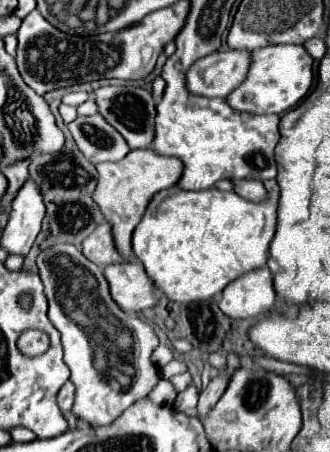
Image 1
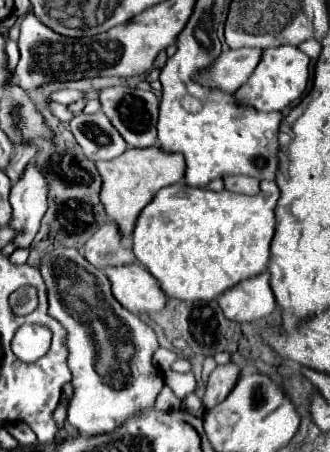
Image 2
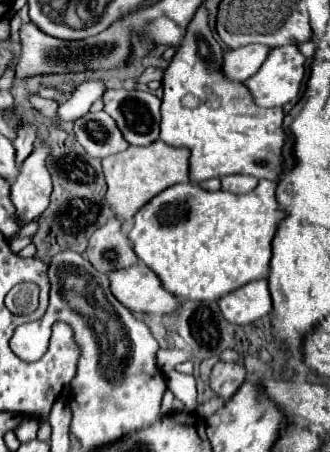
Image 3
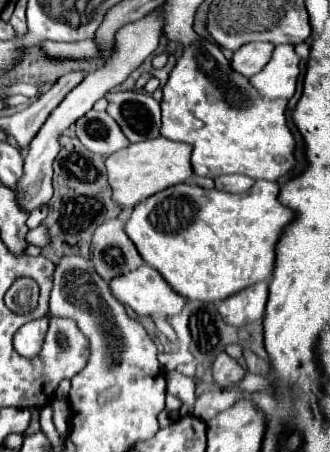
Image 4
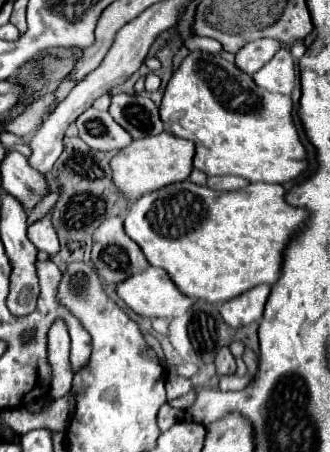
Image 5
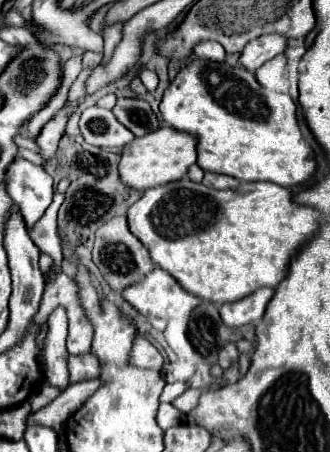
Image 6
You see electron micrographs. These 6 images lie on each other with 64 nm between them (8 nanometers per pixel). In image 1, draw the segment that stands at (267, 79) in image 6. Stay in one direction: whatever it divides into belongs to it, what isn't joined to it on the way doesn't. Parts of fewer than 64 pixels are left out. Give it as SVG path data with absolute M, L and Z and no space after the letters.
M296 44L266 46L252 52L252 68L248 78L228 96L234 110L252 114L282 114L294 108L312 86L312 56Z

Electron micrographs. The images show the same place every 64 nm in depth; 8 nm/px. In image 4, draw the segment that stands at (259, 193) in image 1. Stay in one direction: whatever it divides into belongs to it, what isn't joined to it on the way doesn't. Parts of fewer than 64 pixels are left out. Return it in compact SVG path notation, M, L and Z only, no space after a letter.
M232 174L232 176L218 176L214 178L214 188L222 192L246 192L254 184L252 178Z

